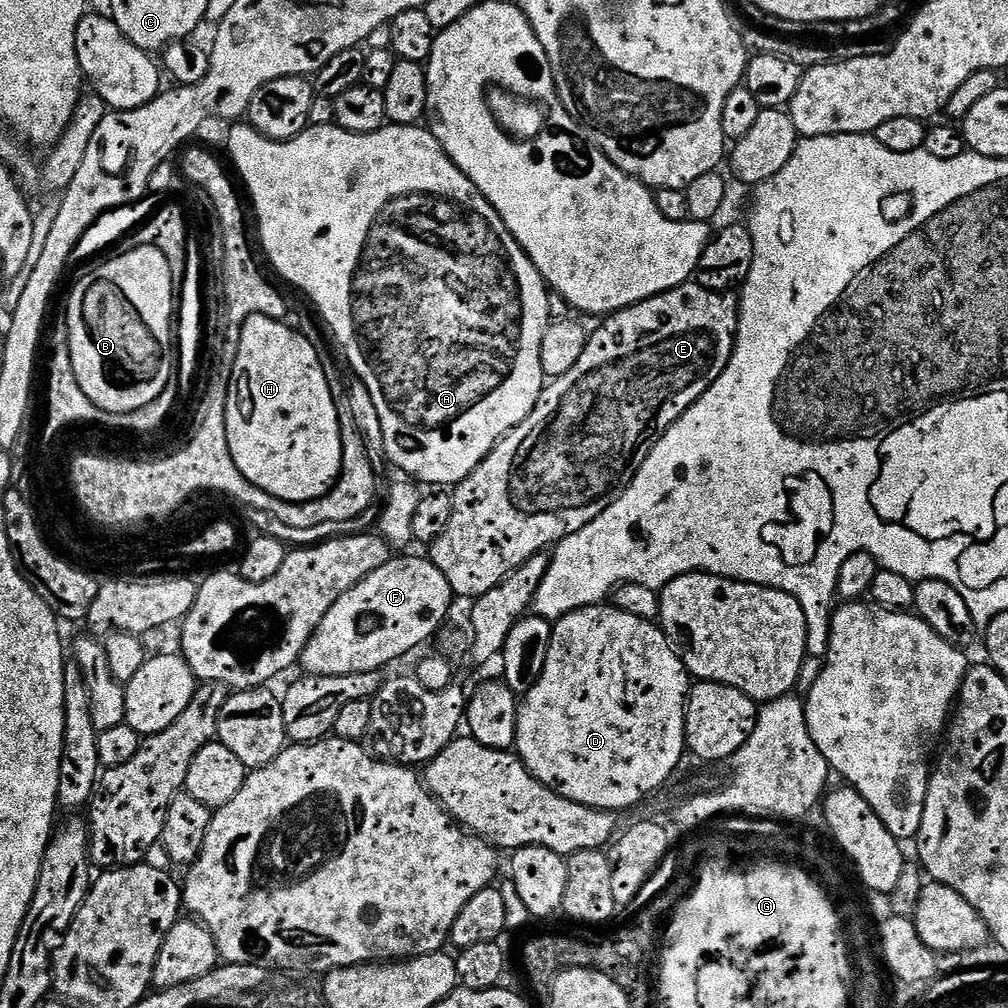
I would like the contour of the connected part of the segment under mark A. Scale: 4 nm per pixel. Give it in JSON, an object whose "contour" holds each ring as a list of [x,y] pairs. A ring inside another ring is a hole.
{"contour":[[[247,122],[237,123],[229,128],[232,129],[228,132],[228,152],[232,155],[232,160],[236,163],[236,168],[240,171],[240,176],[244,179],[244,184],[248,187],[249,194],[252,195],[252,204],[256,207],[256,216],[260,219],[260,244],[264,247],[264,252],[268,256],[274,255],[275,252],[280,252],[281,258],[284,259],[284,265],[280,268],[281,274],[294,287],[301,288],[312,299],[313,306],[320,311],[321,317],[319,316],[319,319],[321,321],[324,319],[328,323],[328,328],[336,335],[336,340],[340,343],[340,348],[344,351],[344,356],[348,359],[349,366],[360,375],[361,382],[368,388],[368,396],[372,399],[373,406],[376,407],[376,416],[380,419],[381,430],[384,431],[384,452],[388,455],[389,462],[394,467],[401,468],[404,471],[401,473],[405,477],[411,478],[421,485],[448,486],[444,484],[449,484],[449,486],[455,486],[461,484],[491,454],[492,447],[512,428],[518,428],[522,421],[532,413],[540,397],[540,392],[546,383],[542,362],[540,361],[540,347],[542,346],[542,338],[546,334],[550,323],[550,315],[548,316],[548,296],[550,297],[550,292],[541,278],[539,270],[532,265],[532,260],[529,256],[520,249],[518,241],[510,234],[510,230],[504,225],[500,215],[492,208],[491,200],[487,200],[476,189],[474,182],[470,182],[467,174],[444,153],[438,138],[434,138],[434,134],[429,132],[427,127],[415,124],[388,124],[383,128],[379,128],[377,132],[348,132],[335,123],[329,122],[329,124],[320,124],[317,128],[309,126],[298,133],[293,140],[269,140],[268,137],[262,135],[261,132],[257,132]]]}

